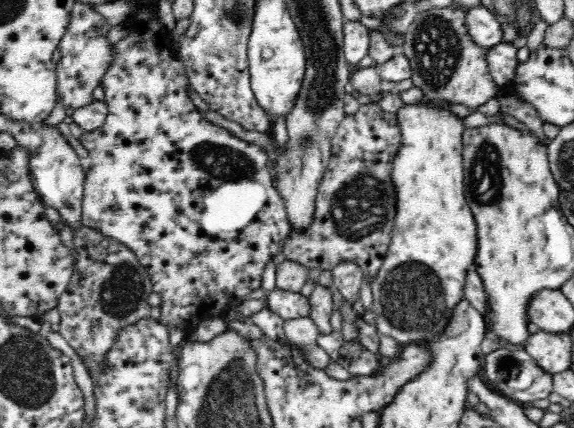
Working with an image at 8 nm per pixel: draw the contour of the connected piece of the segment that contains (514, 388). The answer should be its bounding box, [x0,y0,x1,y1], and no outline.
[482,348,553,405]

